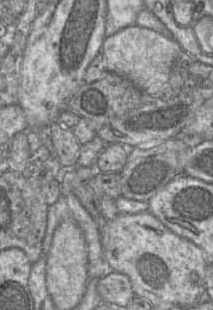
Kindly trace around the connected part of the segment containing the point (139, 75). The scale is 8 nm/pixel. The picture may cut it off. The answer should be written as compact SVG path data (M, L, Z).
M136 24L105 37L101 48L108 73L129 79L138 89L151 96L164 90L172 67L182 52L180 45L171 36L164 36Z

